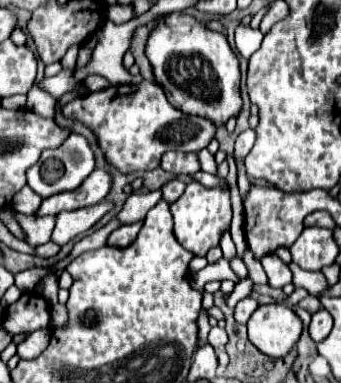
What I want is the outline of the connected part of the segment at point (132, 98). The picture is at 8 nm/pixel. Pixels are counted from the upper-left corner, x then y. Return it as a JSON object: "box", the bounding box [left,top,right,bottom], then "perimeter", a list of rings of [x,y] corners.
{"box":[63,81,217,173],"perimeter":[[[141,81],[139,89],[133,85],[117,85],[99,93],[77,97],[63,107],[67,117],[83,121],[99,139],[109,163],[121,173],[145,171],[159,167],[165,151],[201,151],[217,133],[213,121],[197,115],[187,115],[165,99],[163,89],[153,81]]]}

